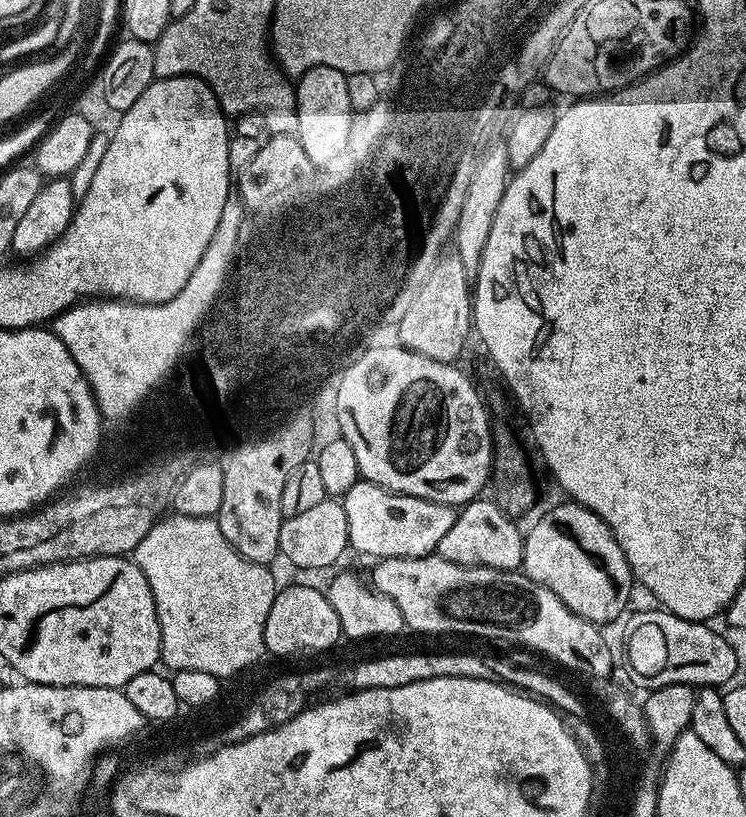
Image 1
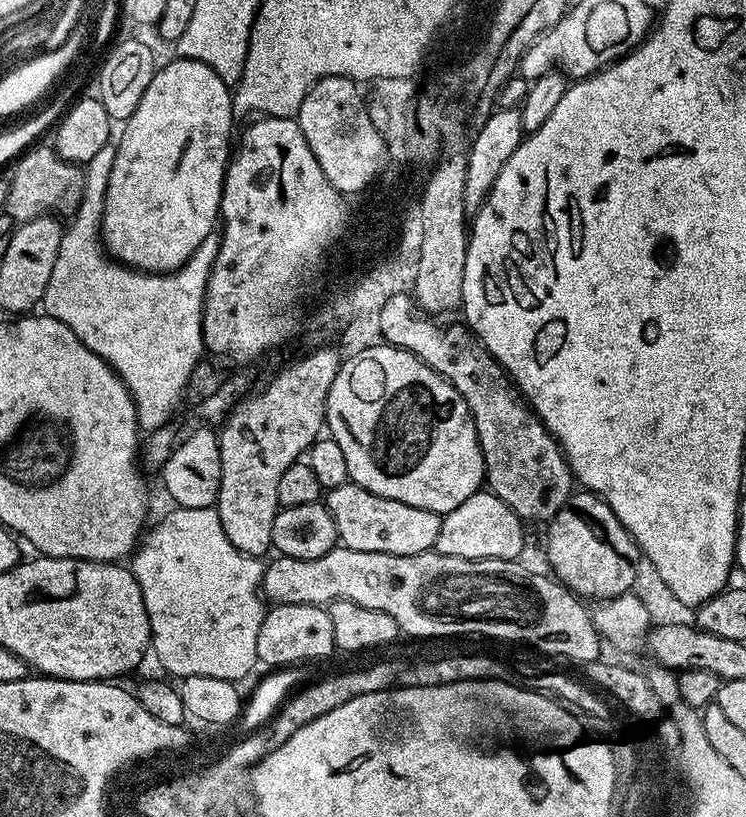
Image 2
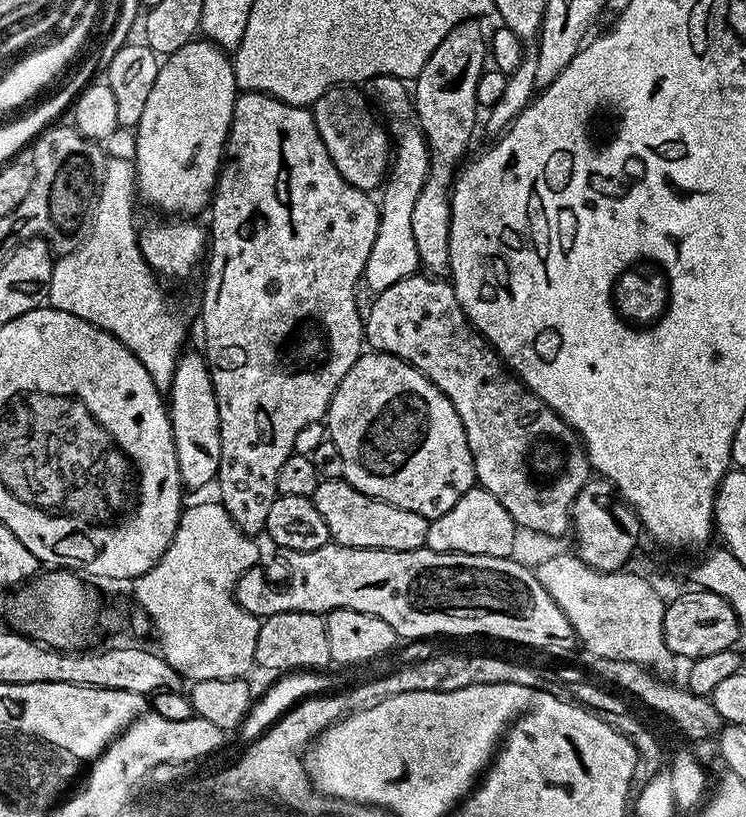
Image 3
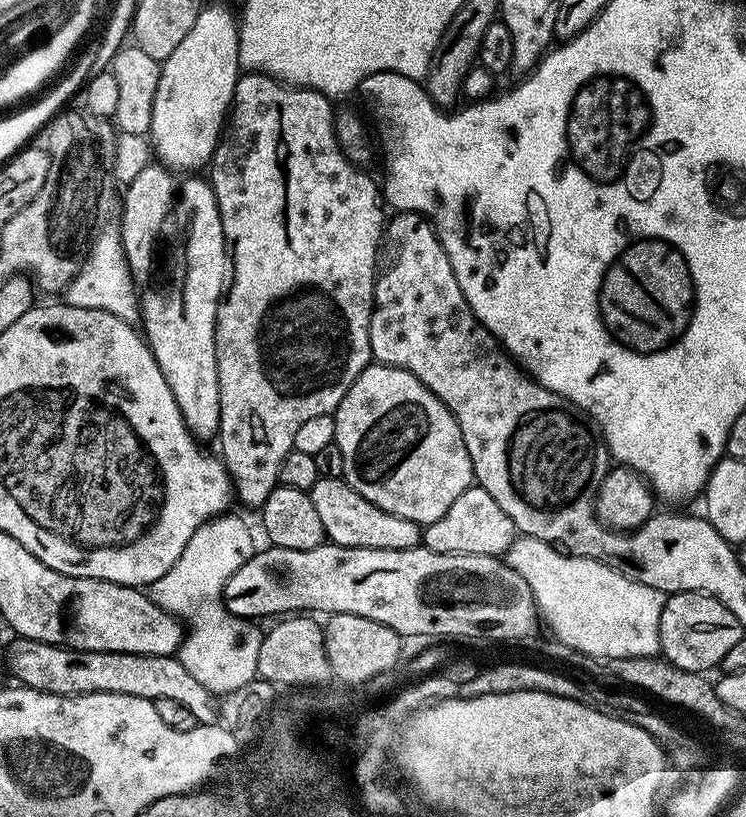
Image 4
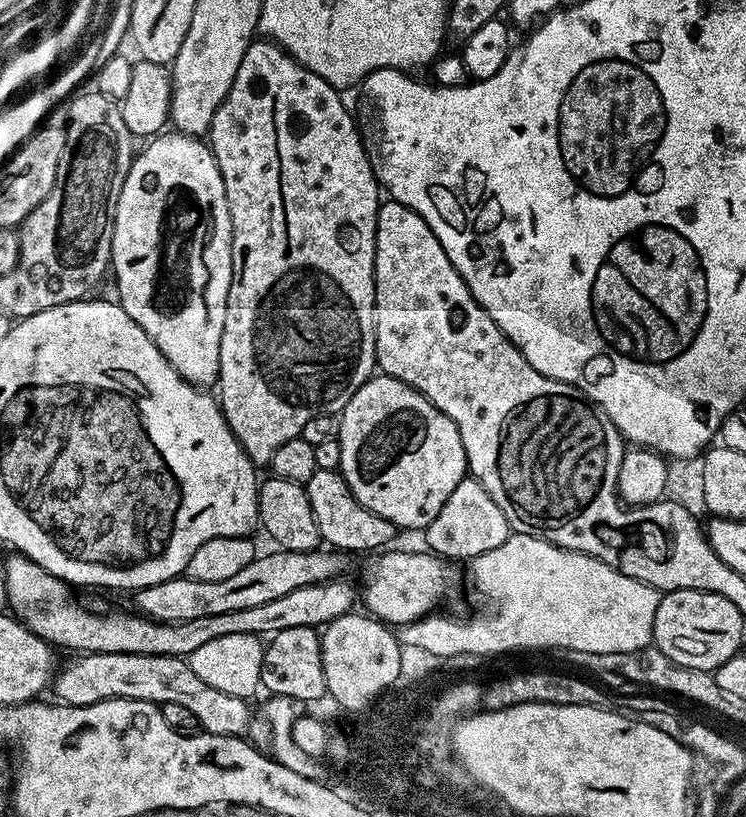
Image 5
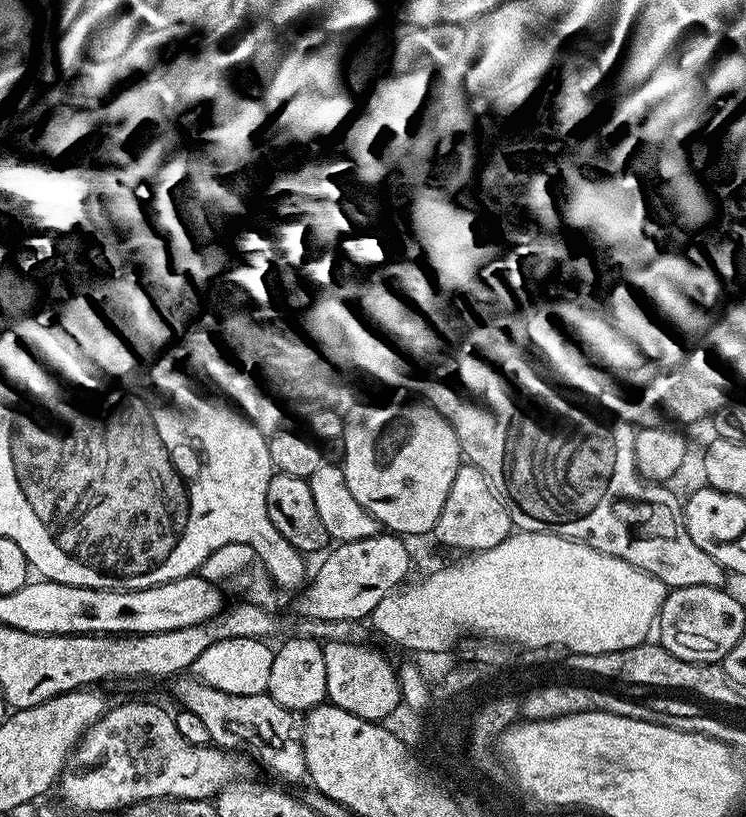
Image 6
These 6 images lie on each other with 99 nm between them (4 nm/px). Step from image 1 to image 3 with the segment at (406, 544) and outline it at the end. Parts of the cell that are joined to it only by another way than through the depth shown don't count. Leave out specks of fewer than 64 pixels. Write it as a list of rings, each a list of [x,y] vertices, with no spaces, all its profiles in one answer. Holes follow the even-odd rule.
[[[321,479],[311,494],[311,502],[322,514],[329,537],[342,546],[358,550],[418,550],[426,545],[426,534],[430,521],[414,510],[402,510],[385,500],[367,496],[350,486],[347,480]]]

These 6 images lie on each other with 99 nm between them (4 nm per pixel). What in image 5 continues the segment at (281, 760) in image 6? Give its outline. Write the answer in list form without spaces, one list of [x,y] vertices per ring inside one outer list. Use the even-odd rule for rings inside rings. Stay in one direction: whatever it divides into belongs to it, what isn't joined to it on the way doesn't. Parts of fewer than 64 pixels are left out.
[[[90,652],[77,655],[68,665],[61,667],[54,677],[55,699],[65,704],[90,706],[103,700],[141,700],[151,704],[163,705],[166,702],[178,702],[178,706],[186,706],[186,710],[194,710],[194,718],[198,718],[201,729],[219,736],[243,737],[248,723],[252,720],[252,712],[248,709],[249,701],[243,696],[226,694],[222,690],[214,690],[207,682],[202,682],[198,674],[189,666],[187,659],[179,656],[151,656],[150,654],[102,654]]]

